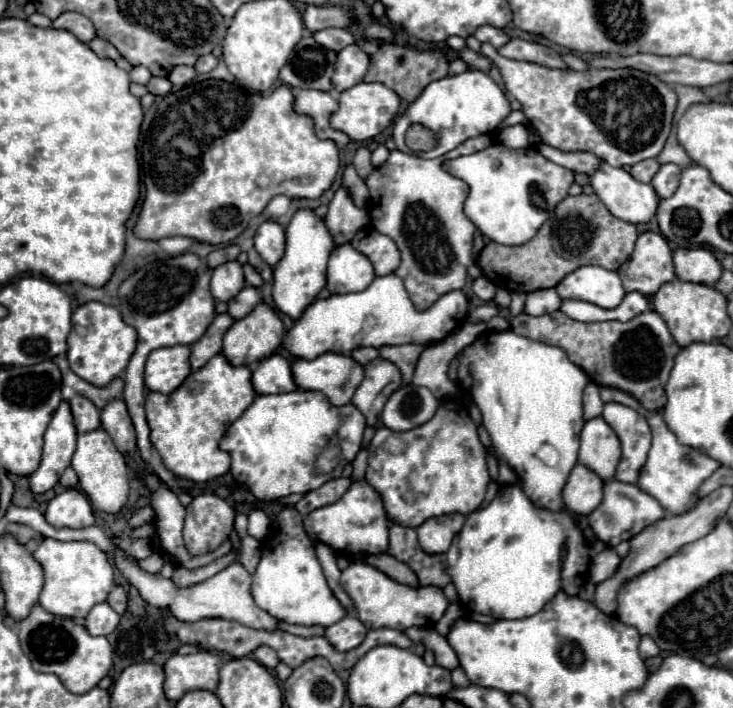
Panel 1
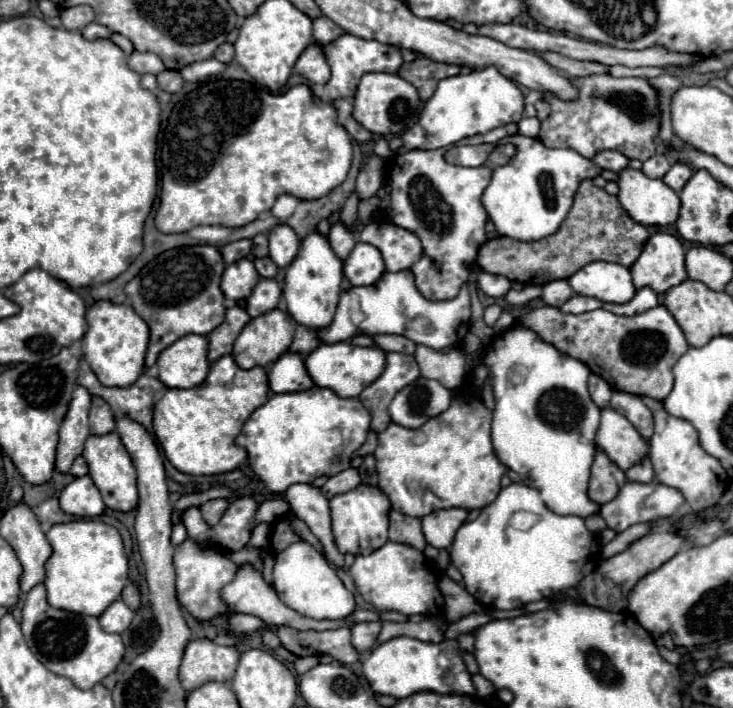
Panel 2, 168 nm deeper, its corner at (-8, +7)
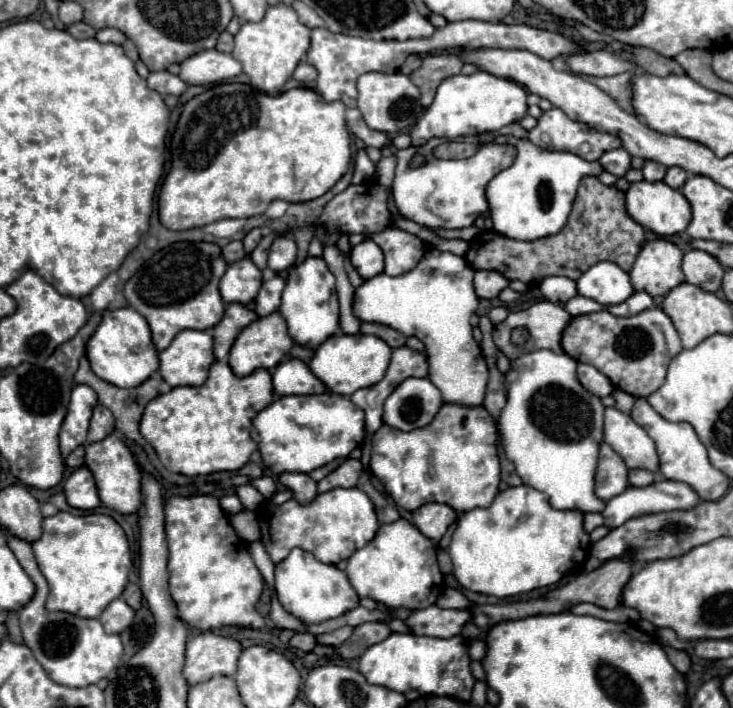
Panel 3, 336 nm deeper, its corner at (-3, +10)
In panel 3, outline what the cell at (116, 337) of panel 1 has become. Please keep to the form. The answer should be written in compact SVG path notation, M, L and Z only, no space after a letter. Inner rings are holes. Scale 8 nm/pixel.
M132 307L104 313L102 323L86 345L86 355L94 373L118 387L138 387L158 369L158 351L152 343L150 327L146 325L146 319Z

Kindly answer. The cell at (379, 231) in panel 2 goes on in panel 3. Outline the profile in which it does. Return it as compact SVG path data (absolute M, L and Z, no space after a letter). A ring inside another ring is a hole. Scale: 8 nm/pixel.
M396 227L376 233L372 239L384 251L384 261L386 261L384 273L392 277L414 269L426 253L426 245L422 239Z

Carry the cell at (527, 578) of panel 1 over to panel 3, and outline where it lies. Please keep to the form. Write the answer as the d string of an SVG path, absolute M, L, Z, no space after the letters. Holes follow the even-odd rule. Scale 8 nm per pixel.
M532 487L506 489L496 497L496 503L504 503L504 509L500 509L498 523L490 521L490 509L472 509L458 517L456 529L452 533L448 553L454 565L454 577L464 589L474 593L484 593L484 595L496 595L500 599L528 593L532 589L558 583L574 567L572 557L578 547L586 549L588 553L590 539L582 527L582 519L584 519L582 513L552 509L546 497Z

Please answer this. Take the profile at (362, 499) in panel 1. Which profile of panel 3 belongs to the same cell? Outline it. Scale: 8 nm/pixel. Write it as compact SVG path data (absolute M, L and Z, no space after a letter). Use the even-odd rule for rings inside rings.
M332 489L320 493L310 503L302 505L296 499L290 499L282 505L266 505L260 509L262 523L262 545L274 563L280 563L288 557L294 547L300 547L312 553L322 563L336 565L342 559L348 559L362 545L370 543L378 531L378 519L370 499L360 489Z

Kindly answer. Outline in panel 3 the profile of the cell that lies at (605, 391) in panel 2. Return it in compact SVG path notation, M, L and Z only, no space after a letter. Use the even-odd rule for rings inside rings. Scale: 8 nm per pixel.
M578 363L578 381L584 385L584 389L594 393L596 397L606 397L614 391L612 381L606 375L602 375L598 369L586 363Z

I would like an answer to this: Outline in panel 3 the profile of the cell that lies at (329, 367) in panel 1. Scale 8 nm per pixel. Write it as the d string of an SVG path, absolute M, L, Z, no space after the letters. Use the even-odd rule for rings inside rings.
M362 333L334 335L316 349L316 353L310 361L310 369L332 393L352 395L354 391L358 391L362 387L370 387L370 385L376 385L378 381L382 381L382 377L390 365L390 355L392 355L392 349L380 337L362 335Z

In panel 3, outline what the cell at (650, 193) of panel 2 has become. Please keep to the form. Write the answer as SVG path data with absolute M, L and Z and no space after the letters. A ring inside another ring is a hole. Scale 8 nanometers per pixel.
M664 181L632 183L630 189L626 191L626 209L628 209L630 217L634 217L634 221L638 221L644 229L650 229L652 233L662 235L662 237L686 231L686 227L692 219L692 209L690 209L688 199L680 191L670 189Z

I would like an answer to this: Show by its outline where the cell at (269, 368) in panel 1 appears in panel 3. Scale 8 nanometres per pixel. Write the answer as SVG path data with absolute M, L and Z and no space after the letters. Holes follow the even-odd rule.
M286 359L272 371L276 395L312 395L326 393L326 385L314 377L310 367L300 359Z

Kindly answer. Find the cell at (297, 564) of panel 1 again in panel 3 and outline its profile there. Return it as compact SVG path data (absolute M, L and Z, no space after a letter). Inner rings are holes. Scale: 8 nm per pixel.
M292 549L290 555L276 565L276 597L290 615L304 623L322 623L360 605L360 597L348 583L344 571L340 571L336 565L320 563L312 553L302 549Z

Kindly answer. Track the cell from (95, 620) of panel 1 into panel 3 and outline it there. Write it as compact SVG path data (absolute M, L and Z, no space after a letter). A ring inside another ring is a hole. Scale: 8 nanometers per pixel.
M116 599L104 609L104 613L100 615L100 621L102 621L106 633L122 633L124 629L128 629L132 625L134 609L126 601Z

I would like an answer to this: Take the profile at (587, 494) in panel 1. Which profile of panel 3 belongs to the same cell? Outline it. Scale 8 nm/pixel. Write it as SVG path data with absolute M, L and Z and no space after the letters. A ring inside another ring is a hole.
M600 445L600 459L596 471L596 495L604 501L616 497L628 487L628 467L622 457L608 445Z

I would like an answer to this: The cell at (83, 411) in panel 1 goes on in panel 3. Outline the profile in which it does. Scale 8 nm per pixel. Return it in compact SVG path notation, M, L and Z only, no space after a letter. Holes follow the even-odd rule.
M96 405L94 415L92 415L92 421L90 421L90 431L88 431L86 445L96 443L96 441L102 441L112 431L114 431L114 415L106 407Z

